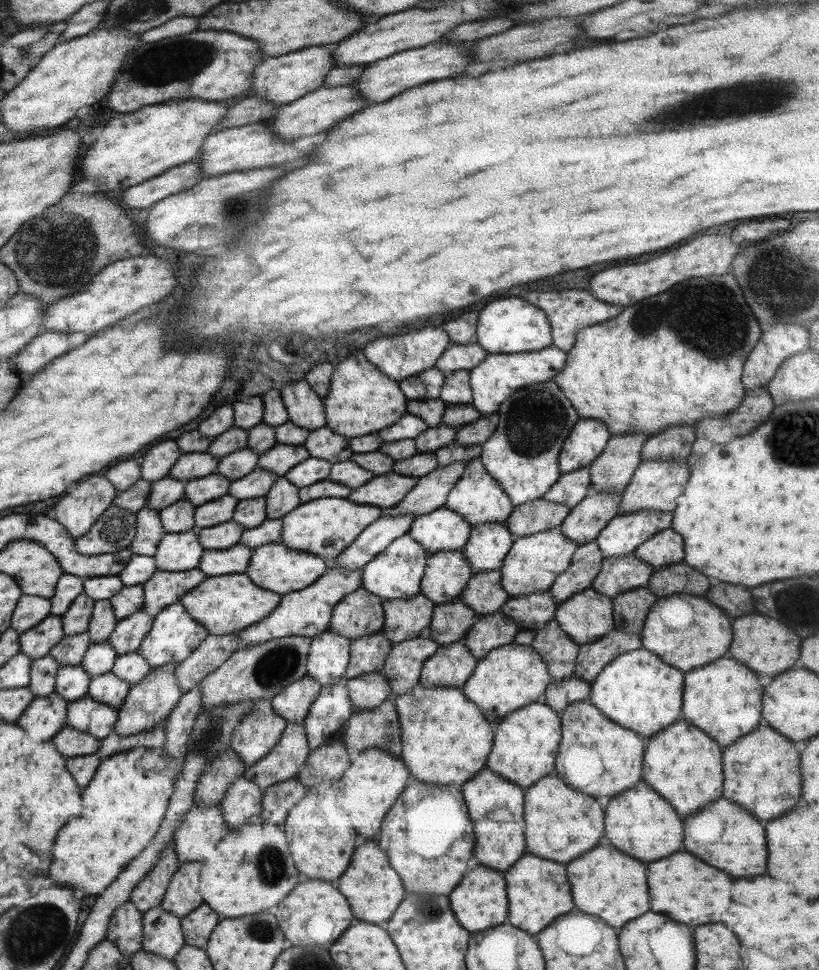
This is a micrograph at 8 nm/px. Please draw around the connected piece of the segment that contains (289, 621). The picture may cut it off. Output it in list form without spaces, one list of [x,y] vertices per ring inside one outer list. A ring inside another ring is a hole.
[[[331,568],[306,588],[283,595],[279,604],[267,614],[264,620],[259,620],[254,626],[239,631],[235,650],[287,636],[311,638],[319,632],[327,631],[330,626],[331,610],[335,604],[357,588],[360,588],[360,570],[343,571]]]

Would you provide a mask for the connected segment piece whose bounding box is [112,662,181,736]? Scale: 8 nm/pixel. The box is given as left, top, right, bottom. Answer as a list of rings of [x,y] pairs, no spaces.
[[[167,662],[167,664],[159,666],[159,668],[150,669],[137,684],[130,685],[123,704],[118,707],[118,717],[115,725],[113,725],[112,732],[115,732],[117,736],[134,735],[145,732],[153,728],[155,724],[165,720],[181,696],[177,678],[173,674],[173,669],[177,665],[179,665],[179,662]]]

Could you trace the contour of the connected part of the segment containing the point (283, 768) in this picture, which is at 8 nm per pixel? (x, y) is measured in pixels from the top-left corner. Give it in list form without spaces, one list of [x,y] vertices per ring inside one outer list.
[[[287,721],[275,748],[246,767],[243,777],[255,783],[263,794],[267,787],[296,777],[308,754],[309,745],[303,724]]]

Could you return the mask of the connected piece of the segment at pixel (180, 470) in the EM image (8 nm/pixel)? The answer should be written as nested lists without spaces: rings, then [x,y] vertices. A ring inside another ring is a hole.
[[[189,452],[180,454],[171,466],[168,477],[173,480],[189,481],[203,478],[215,472],[218,458],[207,452]]]

